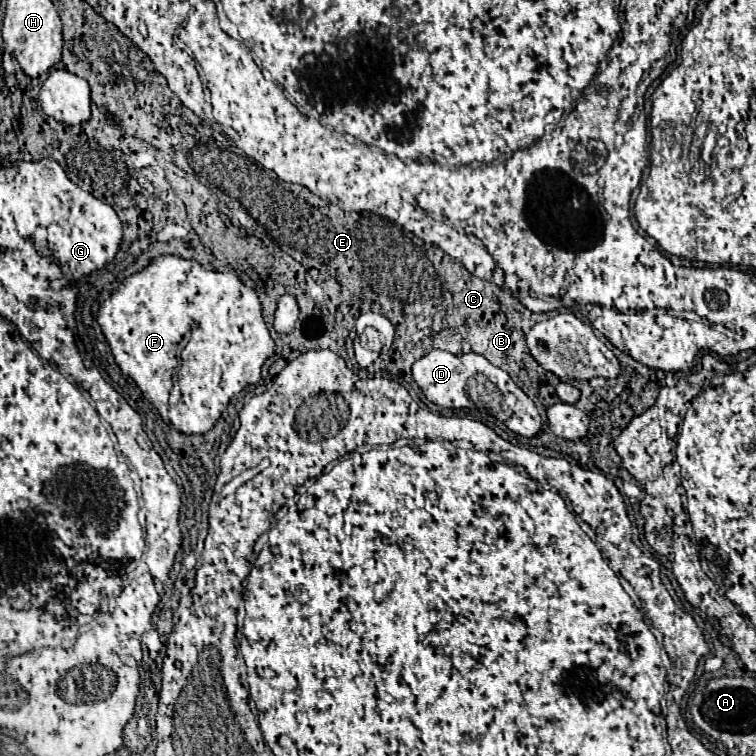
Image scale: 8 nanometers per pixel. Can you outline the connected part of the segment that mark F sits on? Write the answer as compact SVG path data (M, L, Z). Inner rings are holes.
M157 255L151 263L135 275L129 275L109 299L99 307L97 323L111 347L115 363L121 371L131 377L143 395L159 409L163 421L171 431L185 435L205 435L209 433L221 413L227 409L229 399L261 379L263 363L275 355L275 341L269 335L267 321L263 319L261 301L253 287L245 285L237 273L221 273L203 267L195 259L183 259L177 255ZM189 333L189 343L181 351L179 385L181 399L177 405L169 403L173 389L173 373L177 371L177 347L179 341Z

